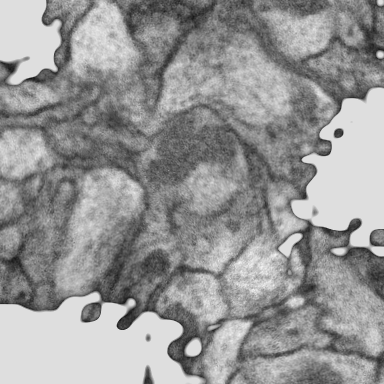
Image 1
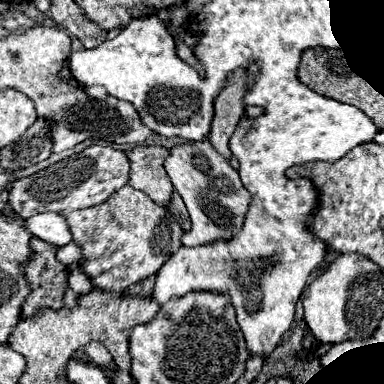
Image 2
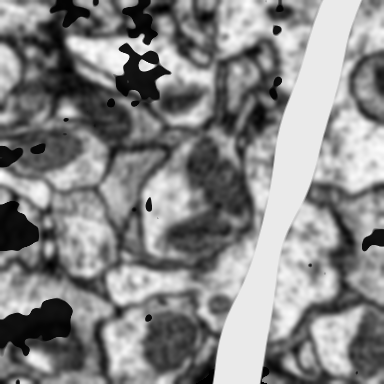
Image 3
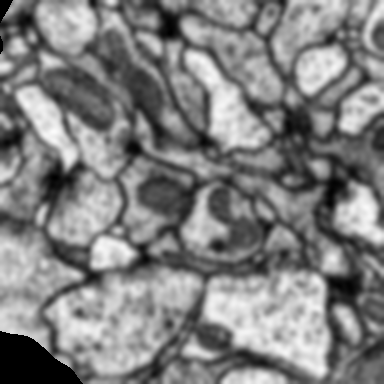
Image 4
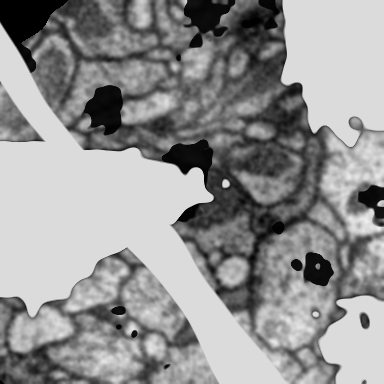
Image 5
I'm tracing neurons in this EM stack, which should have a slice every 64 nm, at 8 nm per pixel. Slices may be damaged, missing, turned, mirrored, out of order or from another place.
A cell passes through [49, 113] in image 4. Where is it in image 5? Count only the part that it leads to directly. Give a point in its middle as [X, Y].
[33, 329]

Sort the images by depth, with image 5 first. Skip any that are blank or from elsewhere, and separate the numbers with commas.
5, 4, 1, 3, 2

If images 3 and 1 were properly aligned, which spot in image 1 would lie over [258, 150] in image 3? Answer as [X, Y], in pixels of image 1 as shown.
[141, 119]

